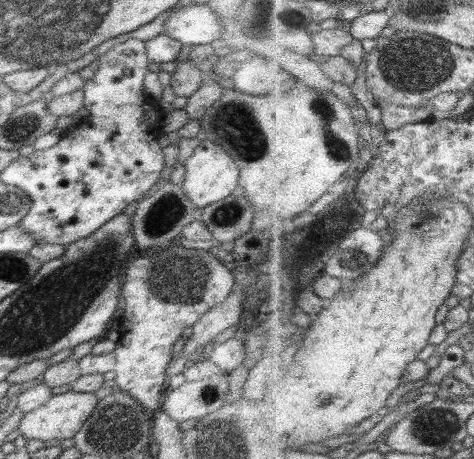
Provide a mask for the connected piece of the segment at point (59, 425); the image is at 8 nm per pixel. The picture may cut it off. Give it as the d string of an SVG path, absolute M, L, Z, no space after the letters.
M69 390L65 393L54 394L41 405L25 413L21 419L18 430L21 435L29 439L41 439L42 441L52 441L52 439L64 440L74 437L76 432L84 425L84 422L94 413L98 405L98 397L95 393L78 393Z

